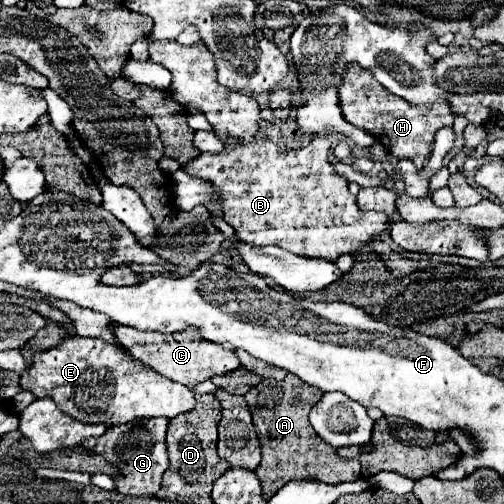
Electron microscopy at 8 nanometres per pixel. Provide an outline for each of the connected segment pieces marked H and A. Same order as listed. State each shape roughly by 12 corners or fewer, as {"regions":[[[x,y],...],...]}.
{"regions":[[[348,64],[338,100],[344,118],[418,170],[448,102],[414,106],[366,68]],[[294,374],[244,396],[270,500],[292,480],[340,484],[360,460],[338,456],[308,422],[320,390]]]}

